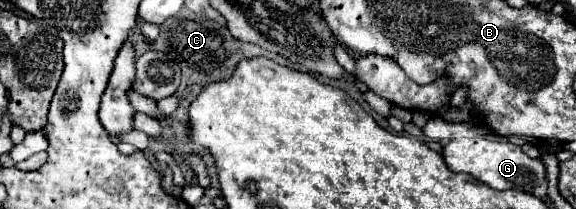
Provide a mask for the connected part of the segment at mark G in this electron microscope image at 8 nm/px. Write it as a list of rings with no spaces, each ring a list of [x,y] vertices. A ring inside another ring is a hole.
[[[452,139],[448,145],[444,145],[442,157],[452,171],[468,173],[492,189],[520,189],[532,193],[534,187],[546,181],[544,163],[540,159],[528,157],[518,145],[512,145],[510,141],[496,143],[488,139]]]

